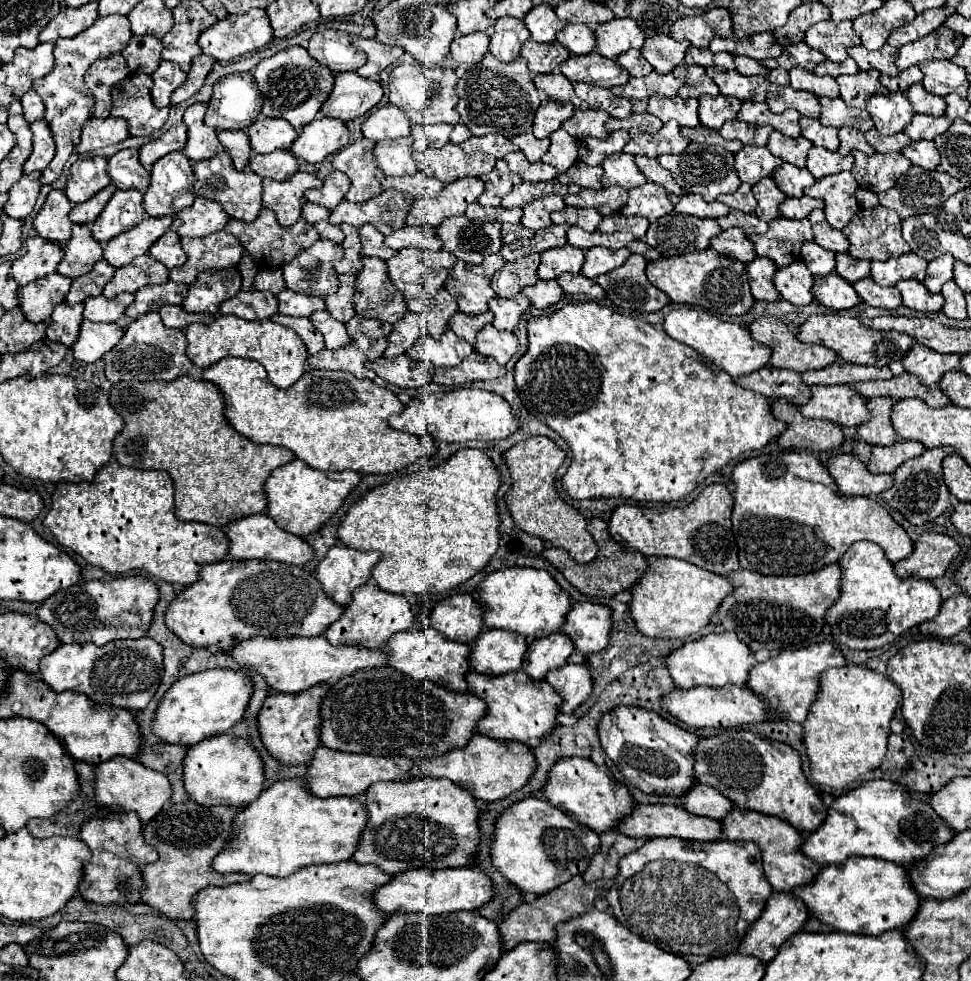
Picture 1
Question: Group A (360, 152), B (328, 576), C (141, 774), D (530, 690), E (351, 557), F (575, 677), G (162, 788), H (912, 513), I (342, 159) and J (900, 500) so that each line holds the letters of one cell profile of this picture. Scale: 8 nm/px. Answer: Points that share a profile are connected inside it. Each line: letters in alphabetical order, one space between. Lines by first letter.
A I
B E
C G
D
F
H J

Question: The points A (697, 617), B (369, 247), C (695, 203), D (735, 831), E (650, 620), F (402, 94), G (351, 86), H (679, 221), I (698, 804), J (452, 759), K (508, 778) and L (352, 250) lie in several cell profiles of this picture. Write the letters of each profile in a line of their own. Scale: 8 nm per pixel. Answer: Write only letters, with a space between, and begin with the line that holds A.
A E
B
C
D
F
G
H
I
J K
L

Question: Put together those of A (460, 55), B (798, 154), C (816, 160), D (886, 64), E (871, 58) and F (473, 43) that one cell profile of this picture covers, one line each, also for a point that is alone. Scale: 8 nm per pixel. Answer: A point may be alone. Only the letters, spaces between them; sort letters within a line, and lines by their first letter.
A F
B
C
D E

